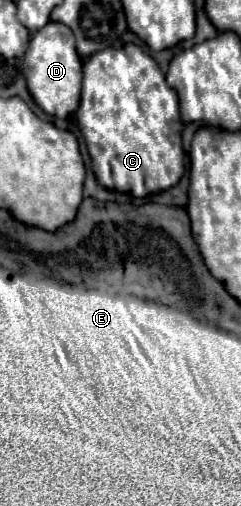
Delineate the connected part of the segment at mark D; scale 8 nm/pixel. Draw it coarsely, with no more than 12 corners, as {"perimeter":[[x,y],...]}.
{"perimeter":[[61,23],[31,35],[23,75],[53,117],[79,107],[81,57]]}

